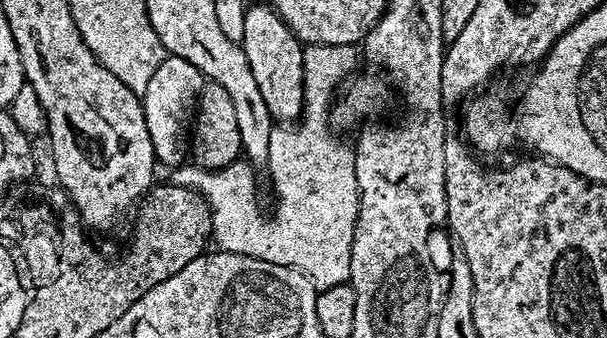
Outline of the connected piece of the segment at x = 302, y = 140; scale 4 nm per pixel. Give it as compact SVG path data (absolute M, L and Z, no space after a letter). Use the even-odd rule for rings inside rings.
M345 44L304 45L303 113L294 124L276 124L269 136L269 160L265 170L266 173L271 173L271 182L275 185L276 196L279 197L279 203L275 206L275 218L266 218L263 215L263 210L259 207L259 198L255 195L257 170L246 160L231 162L220 170L206 170L203 166L184 164L170 171L170 185L198 190L207 199L211 209L211 236L219 250L228 250L241 256L253 256L257 260L269 260L273 264L293 266L296 270L302 270L319 290L342 286L351 276L353 236L359 215L355 151L331 131L331 122L333 126L333 107L337 95L344 83L352 77L355 54L357 58L356 47Z

